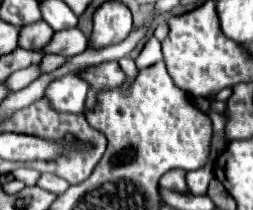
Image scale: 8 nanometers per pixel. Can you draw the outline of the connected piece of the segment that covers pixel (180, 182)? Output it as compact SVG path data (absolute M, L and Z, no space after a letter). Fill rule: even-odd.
M173 169L168 171L160 179L160 185L162 187L168 187L168 189L178 189L178 191L188 191L186 189L186 171L182 169Z

